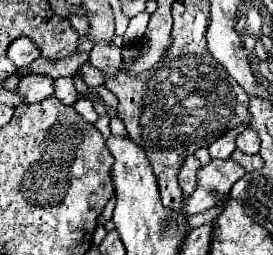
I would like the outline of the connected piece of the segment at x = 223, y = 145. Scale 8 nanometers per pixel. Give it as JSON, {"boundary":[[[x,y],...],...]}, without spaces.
{"boundary":[[[236,126],[234,130],[230,130],[230,132],[226,132],[224,136],[220,136],[216,142],[212,142],[210,146],[208,146],[208,152],[210,152],[210,156],[212,158],[218,158],[218,160],[228,160],[230,158],[230,154],[236,150],[236,136],[240,134],[244,130],[244,126]]]}

